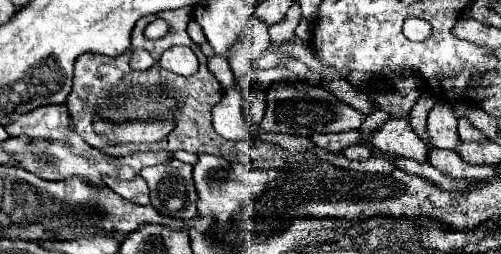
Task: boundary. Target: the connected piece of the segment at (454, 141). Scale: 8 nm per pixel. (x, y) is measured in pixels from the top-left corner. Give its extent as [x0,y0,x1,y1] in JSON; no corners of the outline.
[428,101,460,149]

